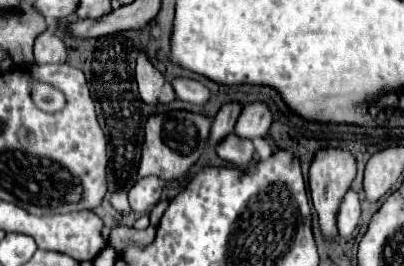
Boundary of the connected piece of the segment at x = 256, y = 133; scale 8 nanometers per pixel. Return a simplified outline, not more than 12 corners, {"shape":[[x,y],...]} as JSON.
{"shape":[[263,102],[243,108],[235,134],[265,138],[271,112]]}

